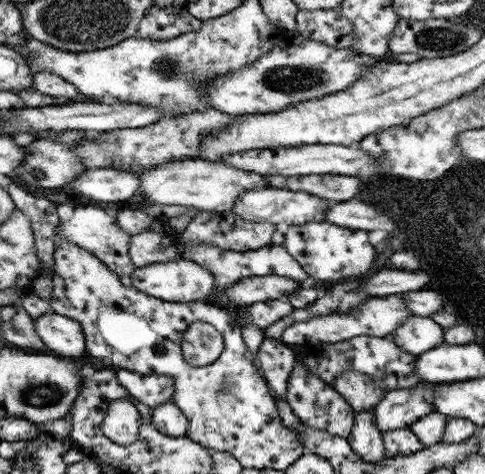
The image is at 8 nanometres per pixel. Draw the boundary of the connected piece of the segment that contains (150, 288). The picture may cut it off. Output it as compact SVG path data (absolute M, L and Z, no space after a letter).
M173 260L167 263L149 264L142 268L135 267L130 277L134 288L166 301L208 301L216 288L212 271L191 260Z

